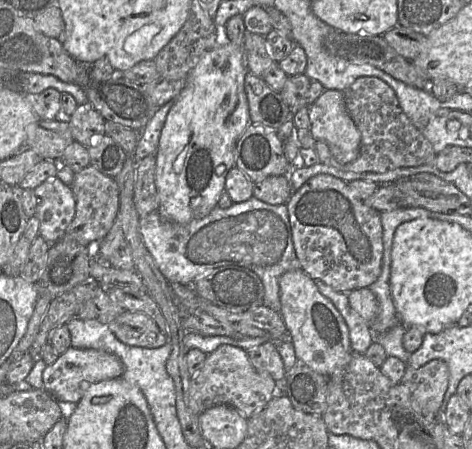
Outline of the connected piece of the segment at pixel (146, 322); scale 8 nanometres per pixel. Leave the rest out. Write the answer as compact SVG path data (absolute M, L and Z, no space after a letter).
M124 311L108 326L119 341L129 346L155 349L167 342L156 323L143 313Z

